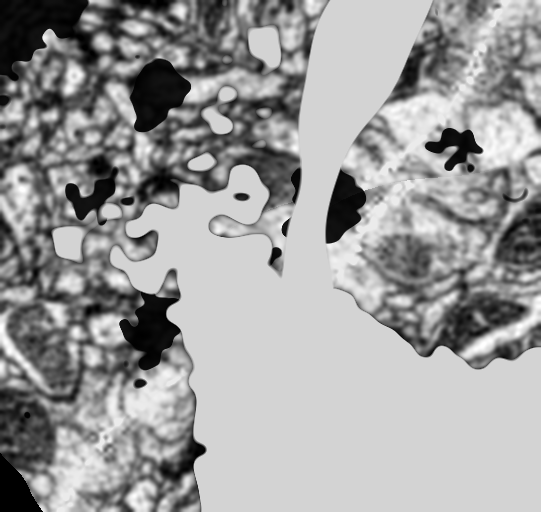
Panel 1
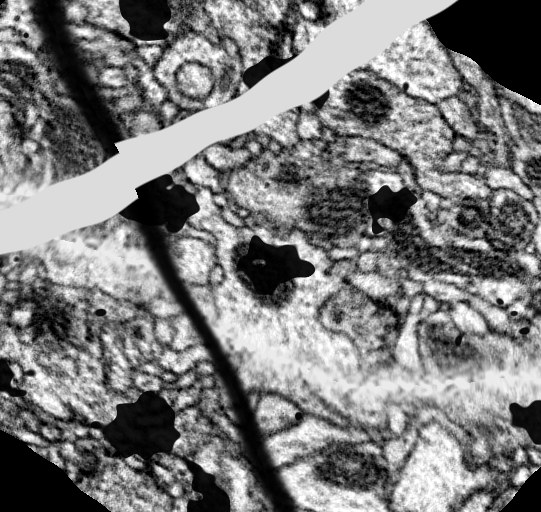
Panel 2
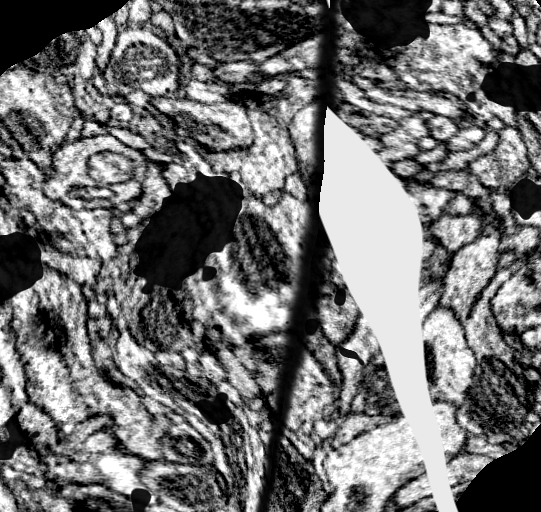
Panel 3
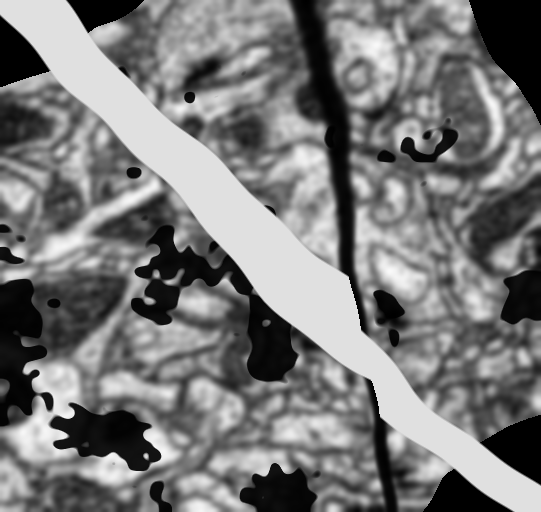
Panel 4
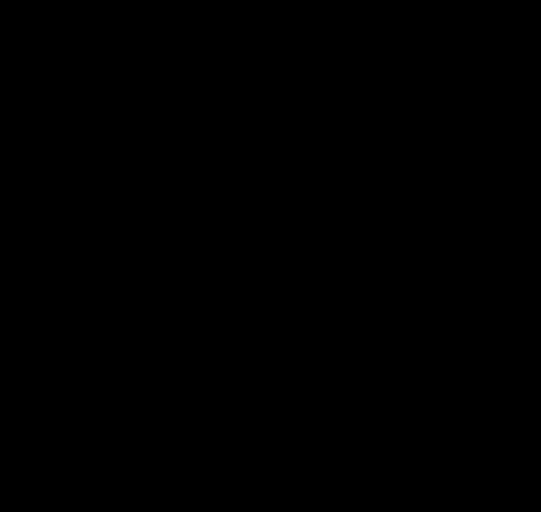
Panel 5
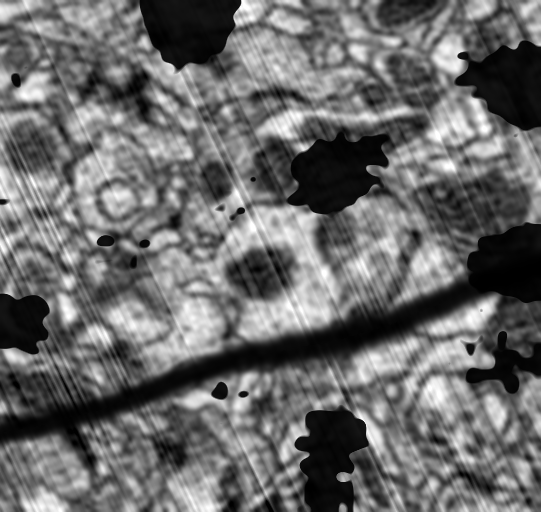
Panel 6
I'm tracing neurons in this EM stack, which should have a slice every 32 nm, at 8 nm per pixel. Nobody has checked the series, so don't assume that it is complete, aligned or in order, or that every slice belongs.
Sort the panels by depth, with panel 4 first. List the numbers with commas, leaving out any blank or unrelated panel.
4, 1, 6, 3, 2

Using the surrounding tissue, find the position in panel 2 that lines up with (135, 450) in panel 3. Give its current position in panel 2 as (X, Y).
(479, 184)

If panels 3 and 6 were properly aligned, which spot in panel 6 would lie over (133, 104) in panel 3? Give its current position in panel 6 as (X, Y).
(68, 270)

